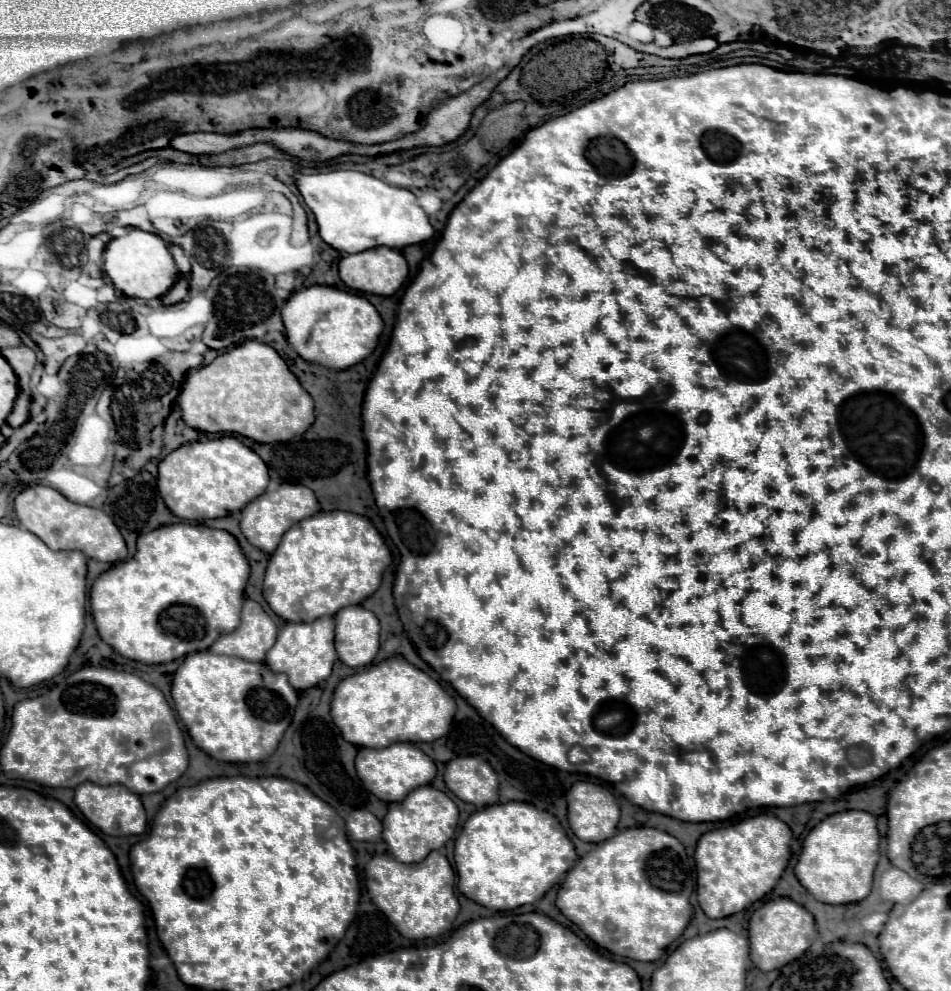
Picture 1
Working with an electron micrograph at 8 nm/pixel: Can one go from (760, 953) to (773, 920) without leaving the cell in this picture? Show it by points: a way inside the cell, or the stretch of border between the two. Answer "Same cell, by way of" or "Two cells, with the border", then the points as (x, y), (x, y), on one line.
Same cell, by way of (767, 938)

